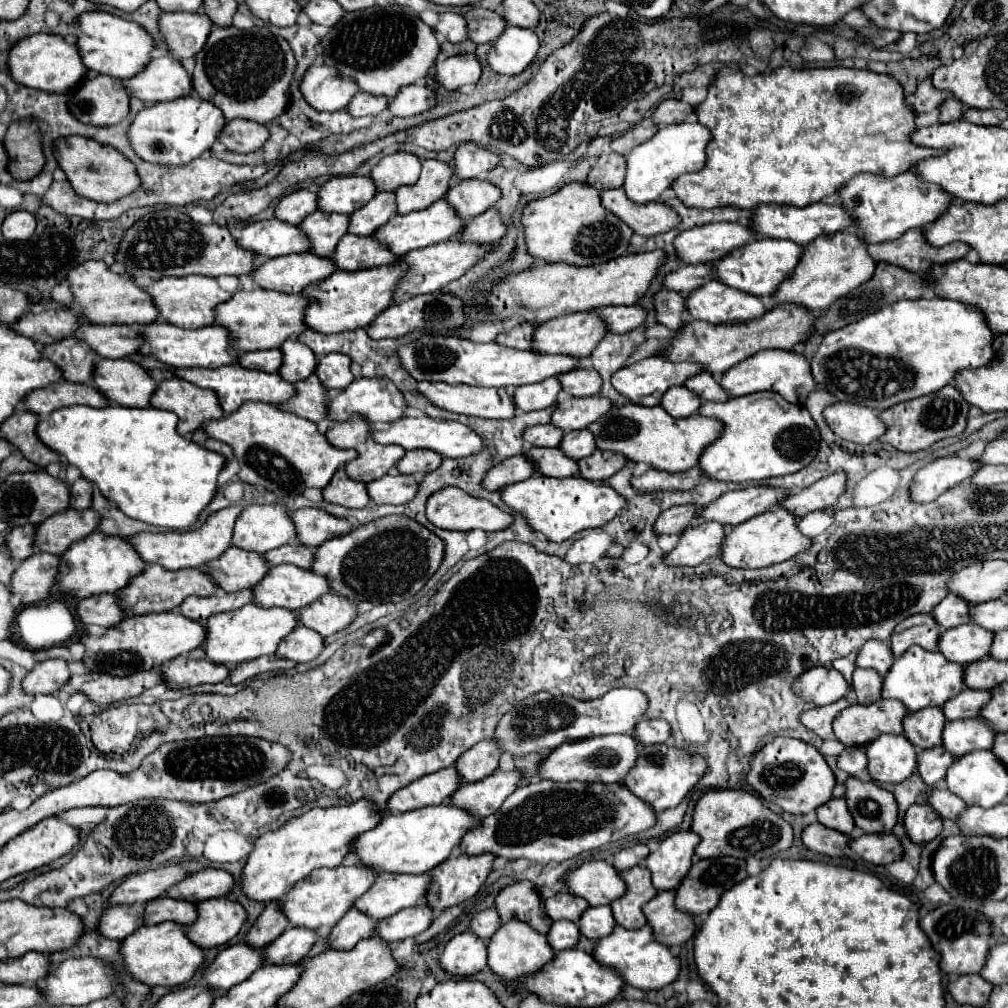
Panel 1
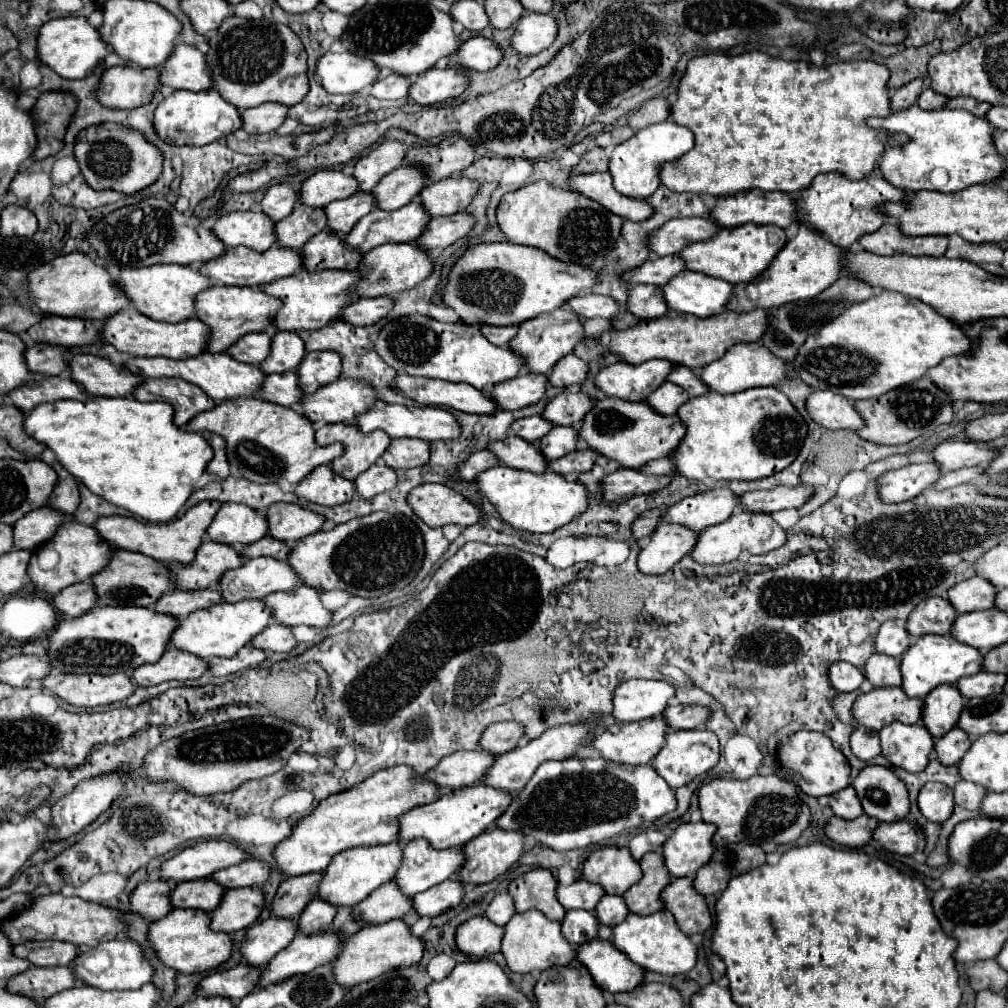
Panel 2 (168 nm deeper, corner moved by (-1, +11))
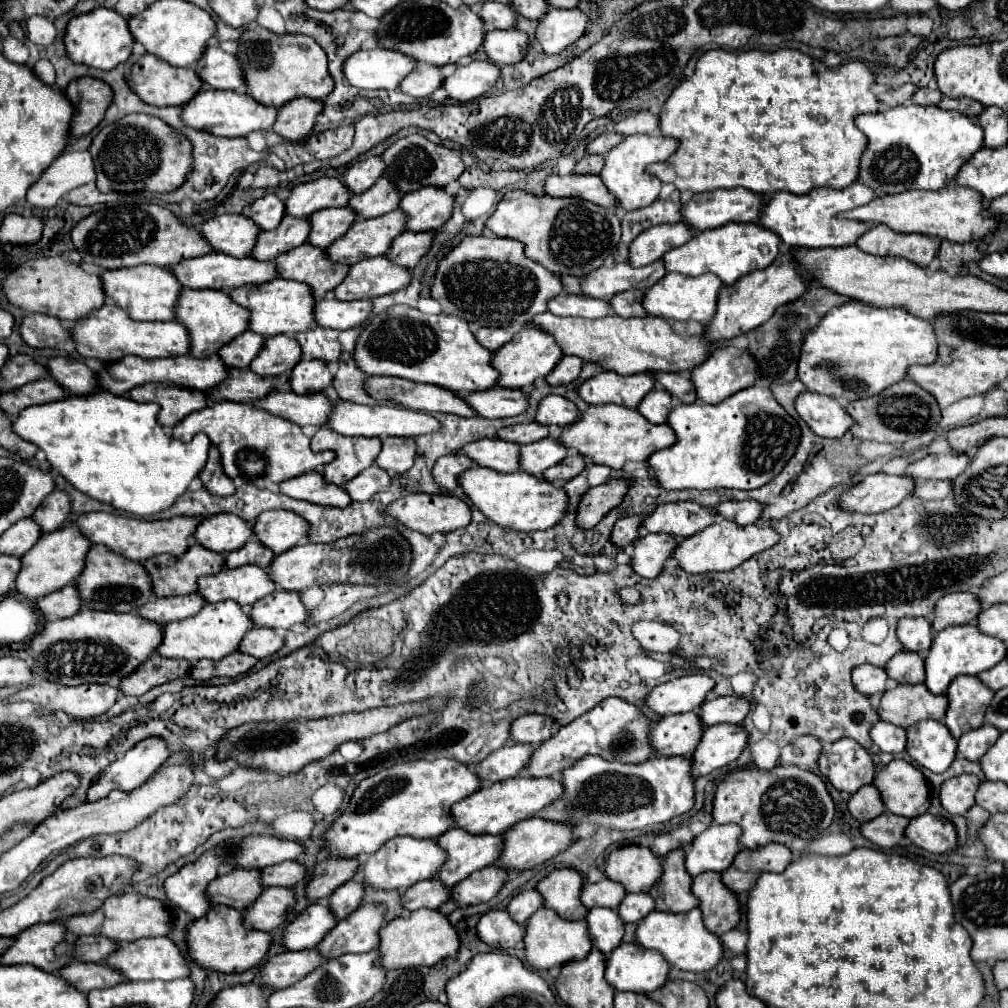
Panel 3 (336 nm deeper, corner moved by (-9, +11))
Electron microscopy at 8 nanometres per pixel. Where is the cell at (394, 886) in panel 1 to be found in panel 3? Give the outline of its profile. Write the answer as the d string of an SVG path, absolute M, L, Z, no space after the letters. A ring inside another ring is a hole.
M459 828L437 838L437 844L447 852L447 860L437 870L435 878L443 886L453 886L479 868L487 868L497 862L503 838L501 836L467 836Z

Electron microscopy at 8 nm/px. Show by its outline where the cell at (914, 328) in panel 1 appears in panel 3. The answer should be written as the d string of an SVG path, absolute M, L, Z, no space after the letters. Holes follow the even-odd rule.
M851 300L843 306L833 308L821 322L815 326L803 340L801 356L799 356L799 380L811 392L827 394L837 398L843 404L853 400L871 398L885 388L907 378L907 370L913 364L933 364L937 360L937 336L933 326L909 314L903 308L875 308L871 304L863 304L859 300Z

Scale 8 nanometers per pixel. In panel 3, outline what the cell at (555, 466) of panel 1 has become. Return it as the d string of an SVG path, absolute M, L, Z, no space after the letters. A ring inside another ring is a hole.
M495 438L495 440L477 440L475 444L467 444L467 448L463 448L463 452L457 454L469 456L479 466L487 466L497 472L517 472L521 470L519 452L521 452L519 444Z

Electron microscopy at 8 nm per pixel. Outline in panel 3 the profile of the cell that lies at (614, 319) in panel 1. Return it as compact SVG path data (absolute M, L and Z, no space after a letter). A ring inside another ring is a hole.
M559 294L549 302L549 312L555 316L579 316L579 318L605 318L611 314L607 300L575 294Z

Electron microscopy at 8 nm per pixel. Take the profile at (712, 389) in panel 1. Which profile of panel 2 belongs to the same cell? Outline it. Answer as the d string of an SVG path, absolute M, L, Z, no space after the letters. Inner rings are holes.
M675 366L669 376L667 376L667 382L673 382L677 386L681 386L689 396L703 396L707 394L707 386L701 382L701 378L691 370L691 368L685 368L685 366Z

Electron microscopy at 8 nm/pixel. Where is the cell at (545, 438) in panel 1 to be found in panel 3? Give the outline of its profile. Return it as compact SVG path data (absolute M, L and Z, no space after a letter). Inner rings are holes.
M535 422L507 426L507 428L503 428L503 432L499 432L499 438L517 442L517 444L531 444L531 442L543 440L547 436L549 436L549 428L543 424L535 424Z

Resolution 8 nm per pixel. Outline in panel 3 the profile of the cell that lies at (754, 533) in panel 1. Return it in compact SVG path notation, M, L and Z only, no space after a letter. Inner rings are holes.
M719 518L715 524L707 526L697 536L685 538L673 552L679 566L689 574L703 574L703 572L727 572L749 560L753 554L759 554L779 542L779 534L769 526L739 526L733 520Z

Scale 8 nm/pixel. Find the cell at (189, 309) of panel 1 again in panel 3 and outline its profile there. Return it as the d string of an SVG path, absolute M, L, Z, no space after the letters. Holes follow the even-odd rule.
M151 264L135 266L135 268L121 268L121 270L107 270L103 276L103 286L107 298L115 300L117 306L127 310L135 320L175 320L177 316L177 302L183 292L183 284L169 268L159 268Z

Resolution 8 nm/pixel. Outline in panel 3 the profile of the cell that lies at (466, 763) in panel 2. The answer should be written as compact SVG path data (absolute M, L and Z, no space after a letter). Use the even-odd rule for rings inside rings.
M507 744L491 752L485 760L471 766L471 770L479 776L483 784L501 782L517 776L525 768L531 752L533 752L533 746L529 744Z

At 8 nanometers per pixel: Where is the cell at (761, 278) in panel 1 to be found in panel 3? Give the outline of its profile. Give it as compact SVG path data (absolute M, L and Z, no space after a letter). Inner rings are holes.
M731 222L721 228L703 230L695 234L687 244L669 250L663 256L663 260L669 272L681 272L687 276L699 276L699 274L711 272L711 274L717 274L723 280L723 284L731 286L741 276L767 268L777 258L779 244L781 244L779 236L775 236L775 232L771 232L769 228L763 228L759 224Z

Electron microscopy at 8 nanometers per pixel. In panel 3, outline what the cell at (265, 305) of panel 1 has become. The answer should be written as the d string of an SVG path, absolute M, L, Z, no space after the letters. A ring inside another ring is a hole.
M187 288L181 294L177 306L177 320L185 324L185 328L189 328L191 332L191 356L213 356L215 352L219 352L219 348L223 348L225 344L229 344L233 338L237 338L249 328L249 318L251 312L247 308L241 308L237 302L233 302L229 294L209 288L203 290Z

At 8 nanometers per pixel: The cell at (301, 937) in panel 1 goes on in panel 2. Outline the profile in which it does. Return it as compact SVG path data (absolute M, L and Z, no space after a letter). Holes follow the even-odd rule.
M315 898L301 912L301 916L299 916L299 930L303 934L315 934L315 932L319 934L319 932L325 932L325 930L331 928L335 914L337 914L335 904L327 904L327 900Z

